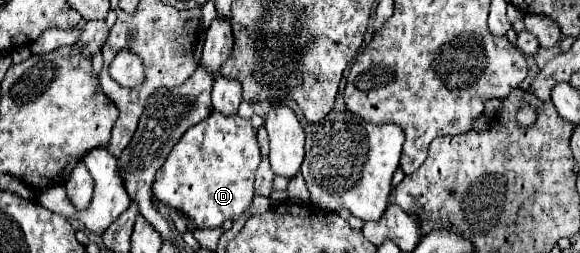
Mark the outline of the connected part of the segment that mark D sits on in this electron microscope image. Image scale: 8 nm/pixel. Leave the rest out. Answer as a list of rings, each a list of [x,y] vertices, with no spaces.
[[[212,111],[182,135],[164,165],[156,171],[154,197],[182,211],[196,227],[218,227],[226,219],[236,221],[254,197],[254,173],[260,163],[256,133],[250,121]]]

